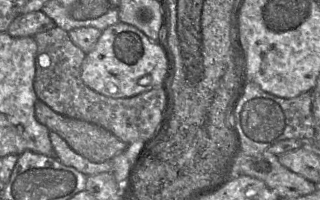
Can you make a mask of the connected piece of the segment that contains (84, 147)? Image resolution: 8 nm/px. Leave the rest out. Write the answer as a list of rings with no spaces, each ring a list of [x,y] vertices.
[[[39,99],[35,103],[35,117],[50,131],[58,133],[75,152],[95,163],[112,160],[128,147],[103,127],[58,114]]]

